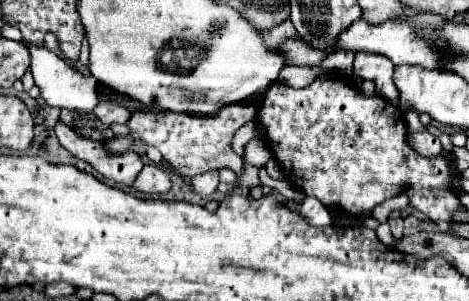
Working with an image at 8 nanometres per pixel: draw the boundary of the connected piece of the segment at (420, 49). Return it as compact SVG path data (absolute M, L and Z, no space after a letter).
M364 19L356 21L352 27L348 27L340 37L338 37L340 49L344 51L368 51L368 53L380 53L392 59L392 63L408 63L408 65L422 65L426 69L442 69L442 55L432 47L432 43L424 37L418 37L408 21L386 21L378 27L368 25Z

